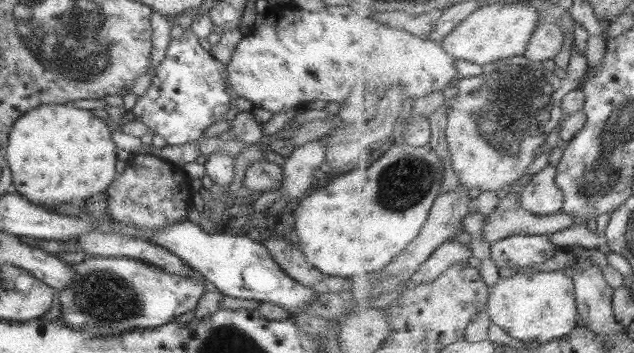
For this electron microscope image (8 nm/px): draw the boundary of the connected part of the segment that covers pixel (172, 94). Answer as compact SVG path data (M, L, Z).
M189 27L179 38L171 38L164 59L155 69L149 87L137 97L130 110L135 121L142 122L151 135L160 136L169 146L180 146L203 138L203 132L228 111L230 103L224 89L225 64L205 51Z

